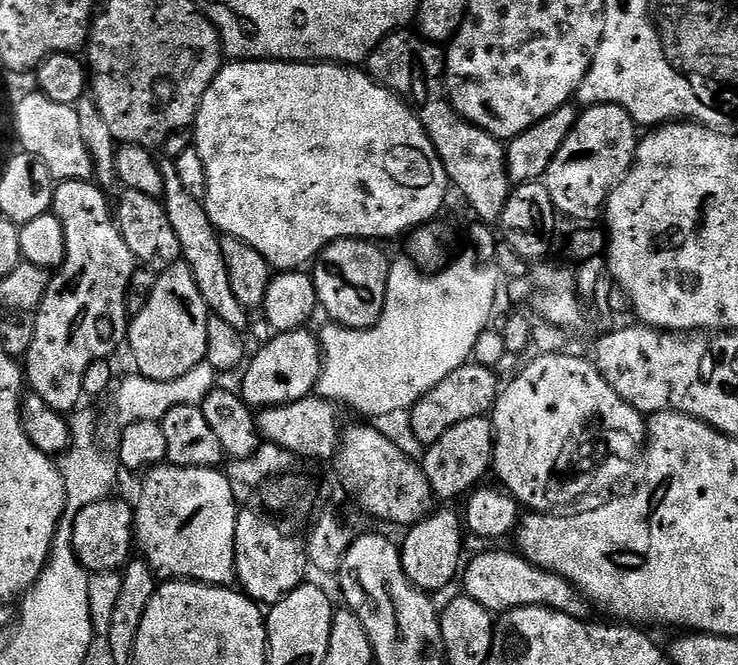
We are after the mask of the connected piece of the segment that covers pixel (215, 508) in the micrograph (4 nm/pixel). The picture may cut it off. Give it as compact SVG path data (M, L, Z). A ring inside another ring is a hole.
M165 462L151 469L143 480L140 505L134 508L134 540L157 577L164 582L231 585L236 580L234 526L238 505L237 489L227 475L220 468L183 468Z

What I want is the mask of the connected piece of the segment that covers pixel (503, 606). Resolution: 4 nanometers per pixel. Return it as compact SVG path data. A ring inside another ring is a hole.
M489 550L471 557L462 568L462 588L467 596L478 602L478 606L486 606L493 614L512 612L515 608L549 608L576 620L588 620L590 616L590 601L569 580L536 567L516 550Z

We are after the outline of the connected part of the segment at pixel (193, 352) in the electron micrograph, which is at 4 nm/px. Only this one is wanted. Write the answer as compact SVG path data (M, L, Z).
M186 263L170 266L165 272L155 277L156 285L148 296L148 301L140 308L140 313L131 317L126 337L126 348L132 351L132 360L136 363L135 371L151 380L173 380L182 378L182 374L194 370L194 366L205 363L208 354L206 330L208 329L209 311L202 294L198 294L198 286L194 282L194 274Z

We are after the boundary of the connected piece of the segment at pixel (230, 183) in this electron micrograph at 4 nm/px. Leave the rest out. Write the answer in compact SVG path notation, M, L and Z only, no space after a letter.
M237 60L225 63L214 82L210 82L210 90L206 90L200 103L194 125L194 146L202 158L202 166L206 166L208 189L203 202L216 231L246 242L246 246L254 246L254 250L258 250L258 254L262 254L262 258L266 258L266 262L280 272L295 272L311 265L320 251L336 240L385 242L391 236L403 237L413 228L435 221L444 199L450 193L450 181L440 156L415 112L402 97L381 86L360 66L291 60Z

